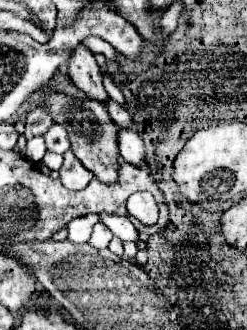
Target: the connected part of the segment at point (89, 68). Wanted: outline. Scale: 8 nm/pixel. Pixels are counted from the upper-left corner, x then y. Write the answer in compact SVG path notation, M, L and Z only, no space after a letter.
M78 44L70 62L68 62L68 74L72 78L72 82L82 90L86 92L88 98L92 100L98 100L102 104L108 104L110 102L110 96L106 94L104 86L102 86L102 72L100 72L100 66L96 64L96 58L94 54Z

